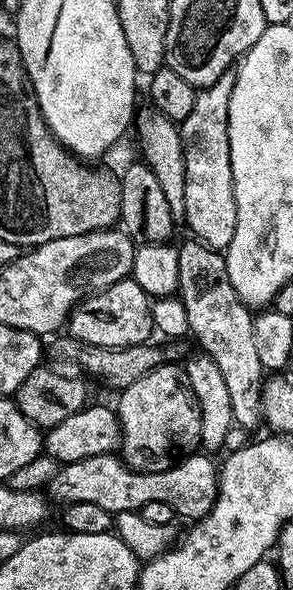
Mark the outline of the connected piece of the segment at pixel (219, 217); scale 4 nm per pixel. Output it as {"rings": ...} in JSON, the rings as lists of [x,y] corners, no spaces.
{"rings":[[[230,69],[214,81],[214,85],[197,90],[194,109],[190,109],[190,117],[178,124],[182,137],[182,149],[186,161],[186,213],[183,222],[195,238],[201,239],[216,251],[223,252],[234,241],[234,225],[236,224],[236,206],[234,205],[234,177],[230,169],[230,139],[228,137],[228,110],[230,109],[230,93],[236,80],[235,70]]]}

